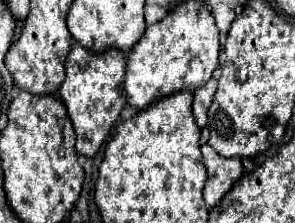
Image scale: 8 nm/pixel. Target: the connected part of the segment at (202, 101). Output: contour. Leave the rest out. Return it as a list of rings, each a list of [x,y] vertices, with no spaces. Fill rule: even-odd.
[[[213,76],[205,86],[201,86],[201,88],[193,94],[193,116],[195,116],[197,124],[199,124],[199,128],[203,128],[203,126],[207,124],[207,110],[209,110],[209,106],[211,106],[215,88],[217,88],[217,78]]]

